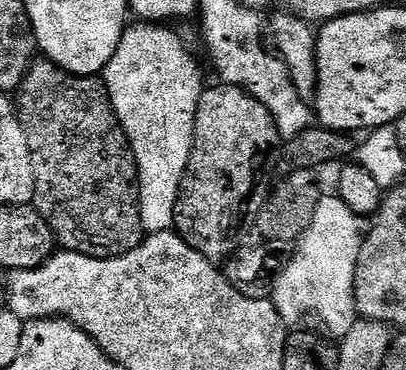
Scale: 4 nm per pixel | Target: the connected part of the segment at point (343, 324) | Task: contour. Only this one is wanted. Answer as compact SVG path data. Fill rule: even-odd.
M335 193L321 194L318 205L314 209L314 217L306 229L306 233L291 252L292 260L288 268L274 279L271 300L275 303L285 324L296 325L303 315L317 315L328 326L329 336L342 337L350 333L350 329L358 322L356 314L356 298L354 297L354 273L358 265L358 253L362 242L361 220L342 202Z

